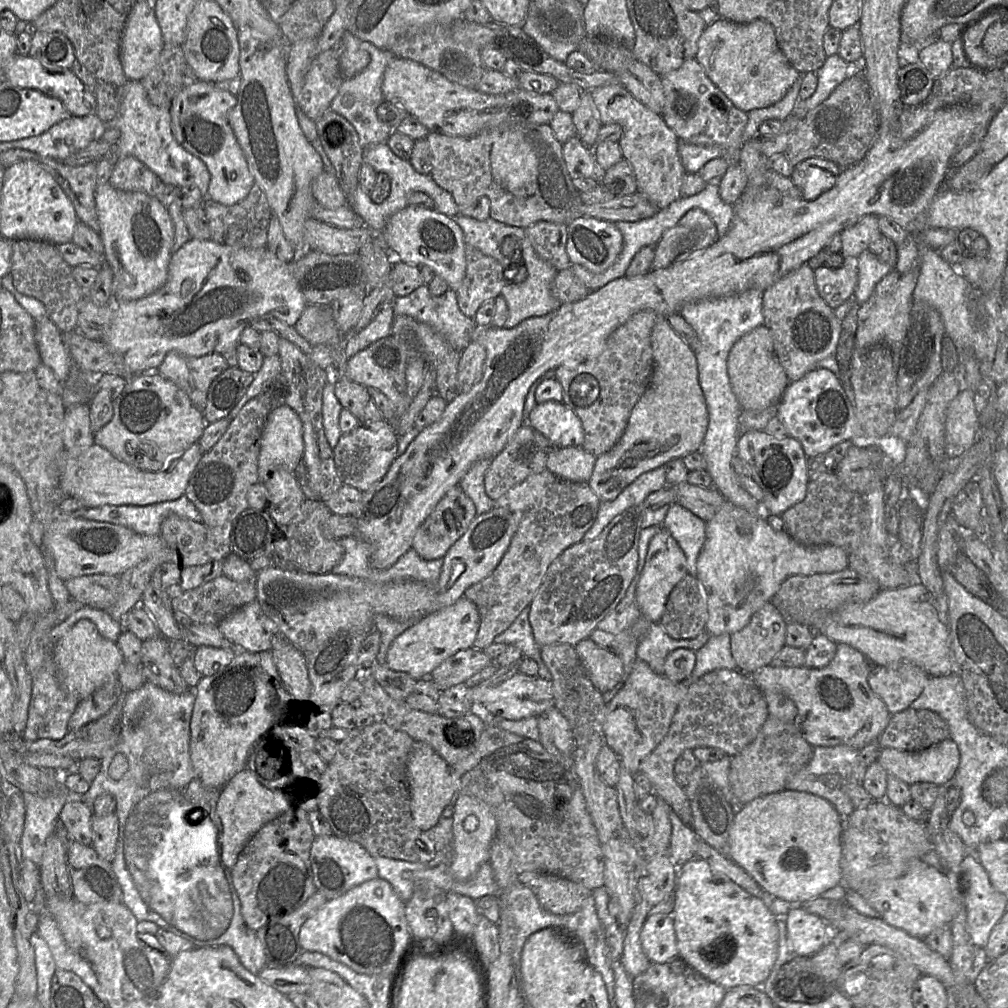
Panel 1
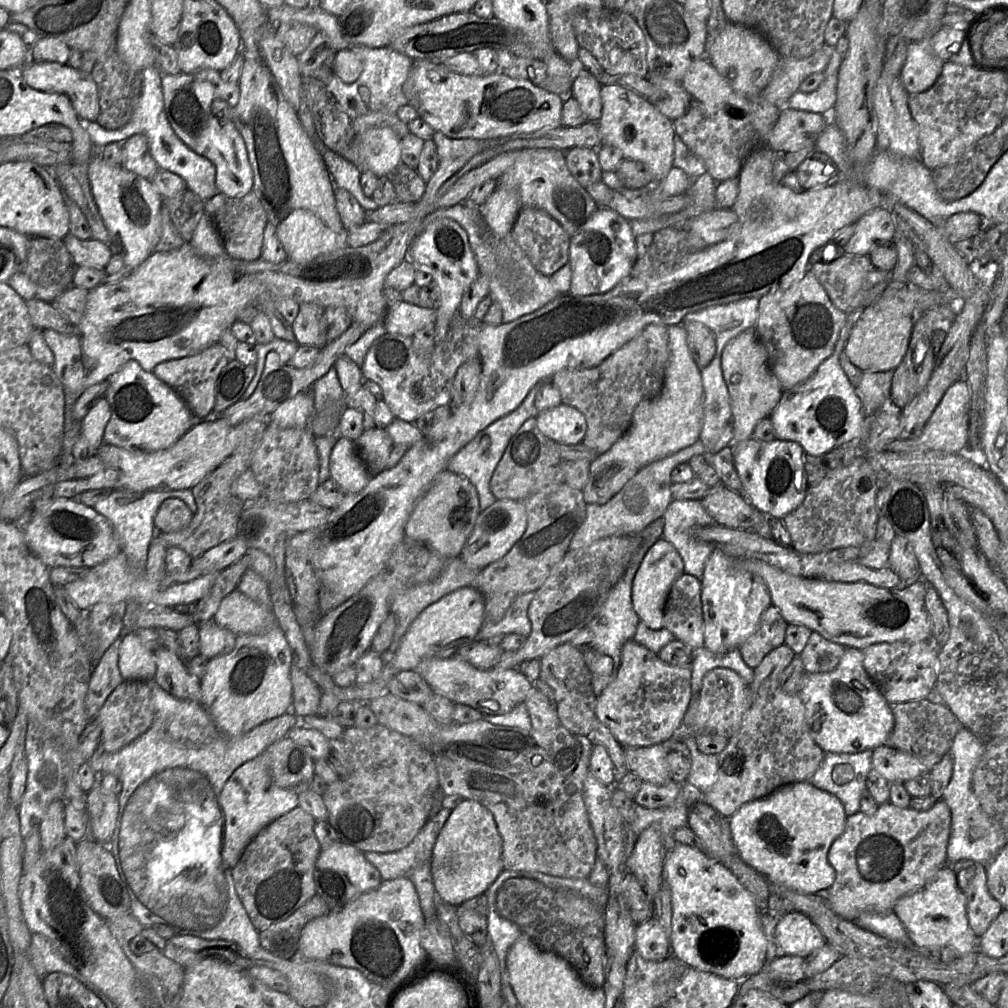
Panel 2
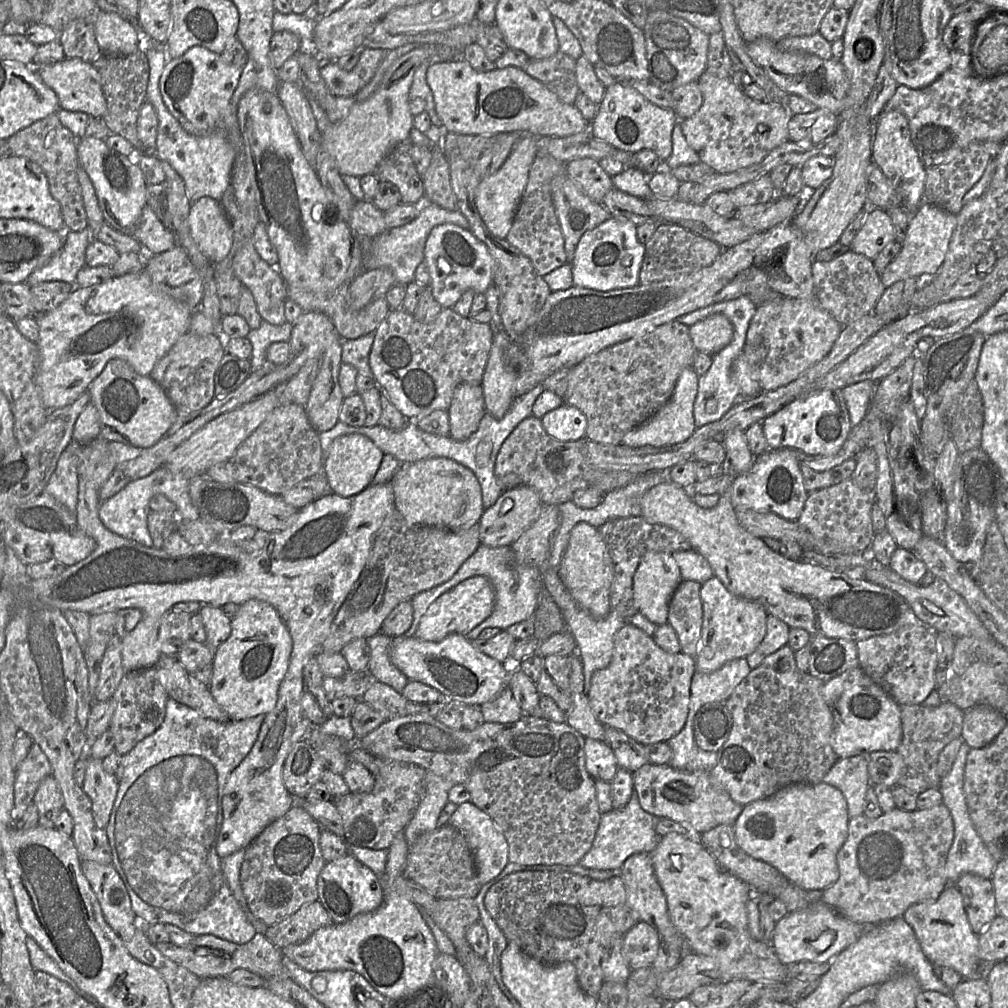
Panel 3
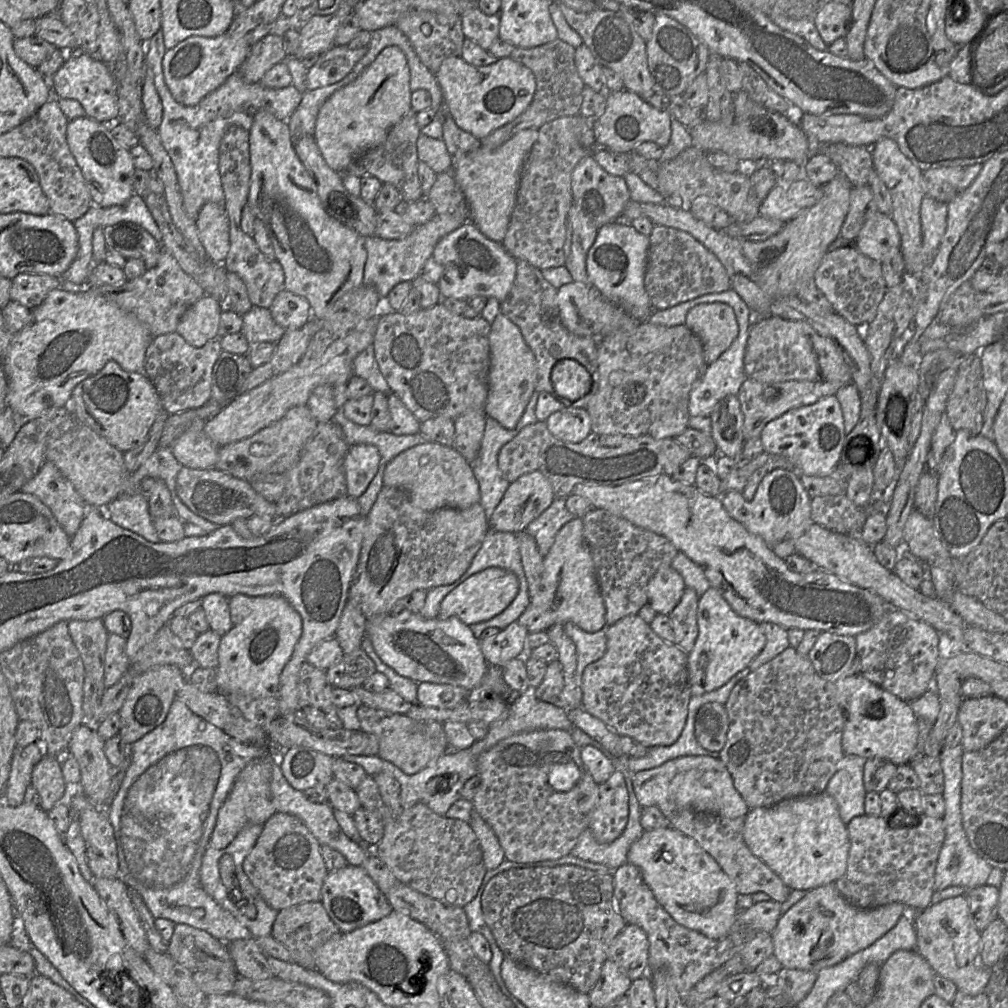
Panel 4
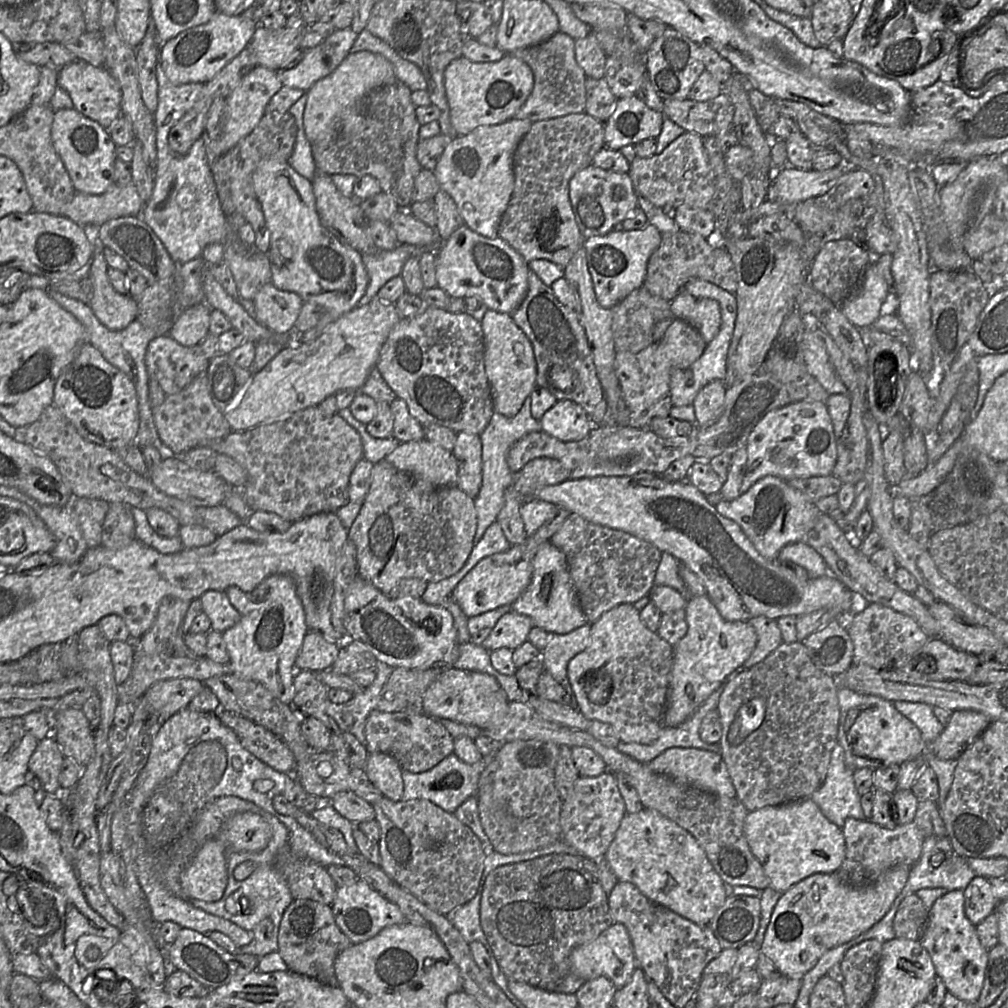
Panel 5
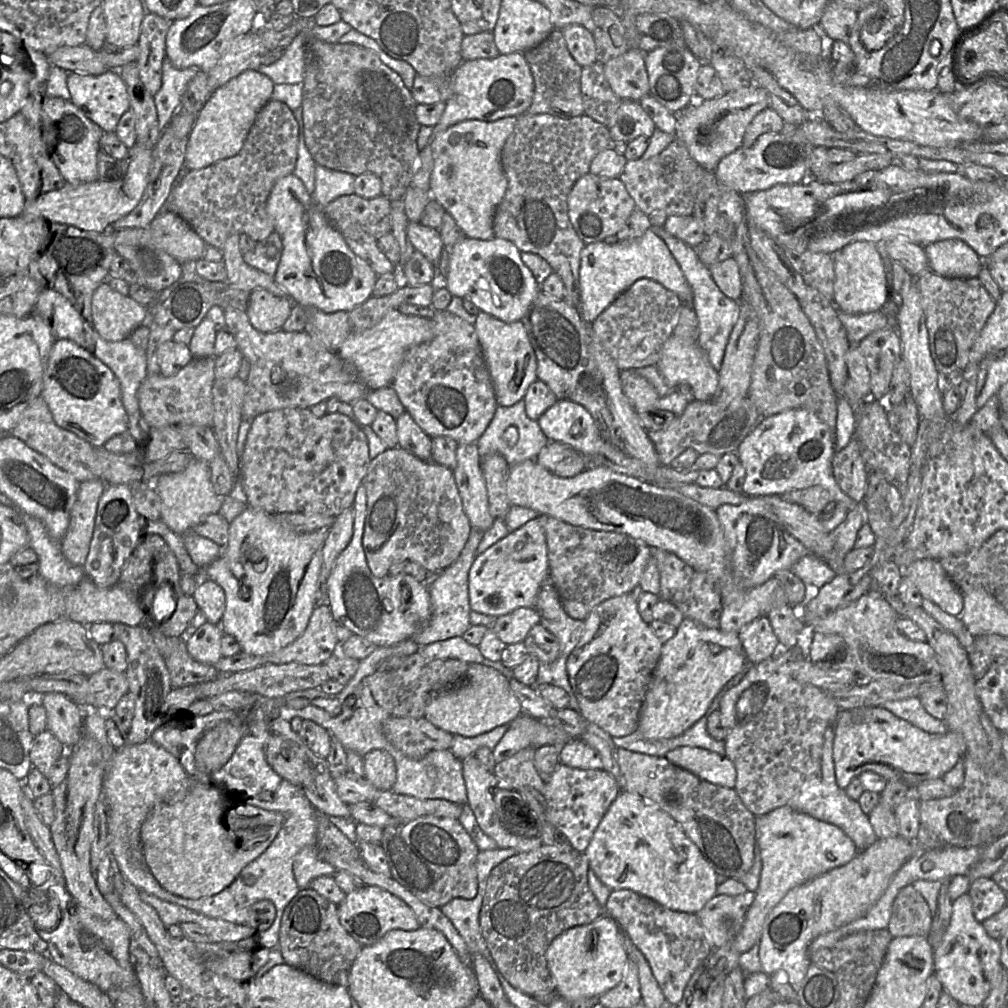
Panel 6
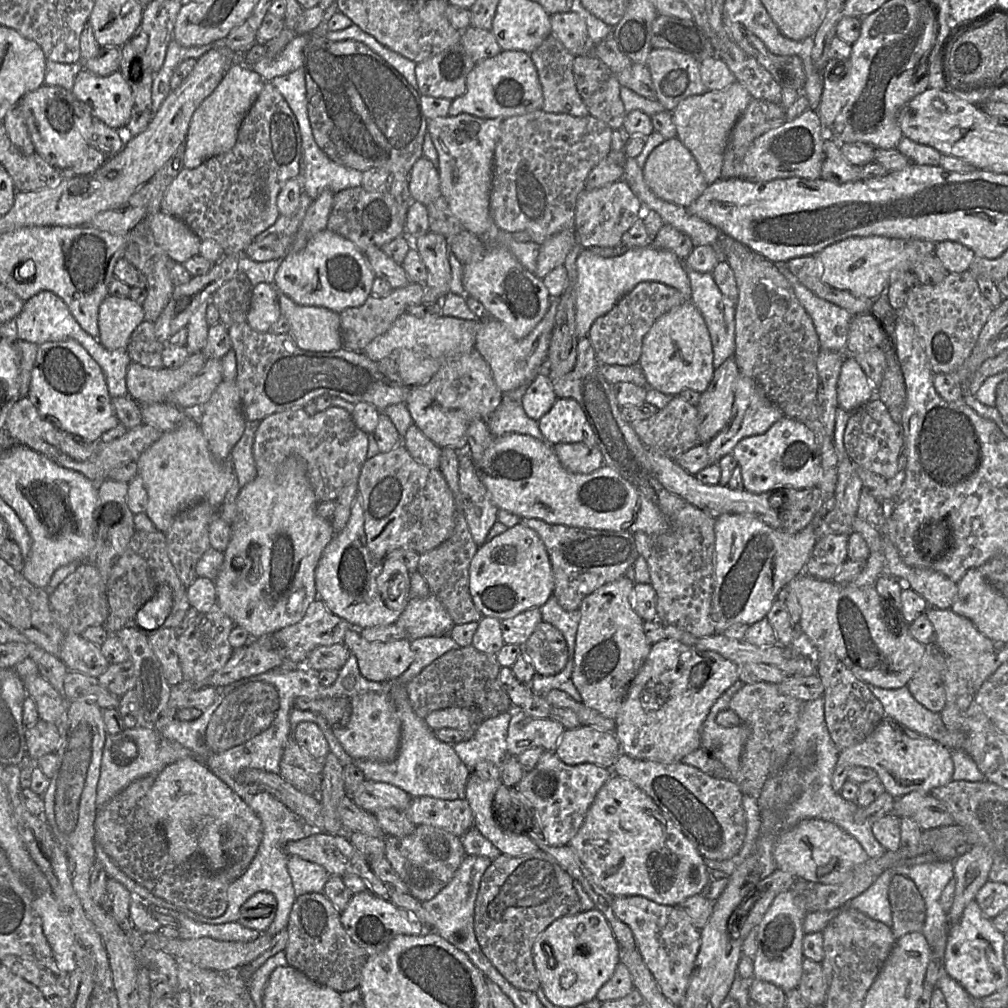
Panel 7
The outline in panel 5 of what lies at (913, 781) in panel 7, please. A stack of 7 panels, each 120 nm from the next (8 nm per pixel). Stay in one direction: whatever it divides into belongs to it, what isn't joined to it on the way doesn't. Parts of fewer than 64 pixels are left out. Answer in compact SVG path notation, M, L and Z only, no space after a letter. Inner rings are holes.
M844 686L838 687L837 697L840 709L837 740L851 770L901 765L927 752L928 745L919 729L894 707L893 702L875 695L860 694ZM953 711L941 734L929 746L930 751L943 760L957 759L991 722L988 716L978 711Z

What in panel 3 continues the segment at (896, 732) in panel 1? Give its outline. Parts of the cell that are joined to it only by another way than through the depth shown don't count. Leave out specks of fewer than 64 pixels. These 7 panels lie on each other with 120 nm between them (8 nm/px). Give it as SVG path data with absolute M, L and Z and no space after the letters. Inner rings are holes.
M949 702L939 706L900 705L902 741L897 749L906 765L919 772L928 784L928 789L938 789L941 778L937 773L938 758L946 745L961 737L964 711Z

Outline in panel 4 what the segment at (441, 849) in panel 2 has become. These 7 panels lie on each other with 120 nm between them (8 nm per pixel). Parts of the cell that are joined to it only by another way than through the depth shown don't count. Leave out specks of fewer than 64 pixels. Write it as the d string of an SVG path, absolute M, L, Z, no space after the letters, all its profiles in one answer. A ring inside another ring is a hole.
M474 809L468 823L480 843L486 869L497 868L505 860L505 854L494 831Z

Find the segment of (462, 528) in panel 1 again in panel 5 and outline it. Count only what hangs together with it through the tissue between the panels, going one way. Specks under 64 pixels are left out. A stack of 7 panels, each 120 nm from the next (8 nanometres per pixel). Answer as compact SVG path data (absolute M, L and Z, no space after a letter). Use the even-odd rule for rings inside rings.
M426 438L401 442L385 461L434 487L456 485L458 462L453 453Z

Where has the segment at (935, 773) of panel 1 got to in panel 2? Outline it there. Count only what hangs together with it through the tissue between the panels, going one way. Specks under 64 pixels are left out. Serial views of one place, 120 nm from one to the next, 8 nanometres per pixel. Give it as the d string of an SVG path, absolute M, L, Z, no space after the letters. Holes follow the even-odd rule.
M880 746L873 750L872 768L889 784L905 783L930 773L943 756L914 756L896 749Z

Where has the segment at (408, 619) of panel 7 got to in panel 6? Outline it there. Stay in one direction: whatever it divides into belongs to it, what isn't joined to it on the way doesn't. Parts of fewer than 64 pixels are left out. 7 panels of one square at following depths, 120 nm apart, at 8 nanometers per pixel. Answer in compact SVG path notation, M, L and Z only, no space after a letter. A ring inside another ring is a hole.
M471 527L468 540L457 560L443 570L437 579L429 585L432 614L428 623L412 637L420 647L452 637L462 636L470 627L469 615L471 609L468 597L468 573L475 559L475 551L483 535L484 532L482 530Z

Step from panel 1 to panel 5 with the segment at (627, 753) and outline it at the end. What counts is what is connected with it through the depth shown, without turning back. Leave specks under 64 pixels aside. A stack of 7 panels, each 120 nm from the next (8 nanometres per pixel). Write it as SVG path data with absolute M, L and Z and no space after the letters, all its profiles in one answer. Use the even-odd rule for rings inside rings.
M630 603L611 608L590 624L589 645L567 666L579 711L589 720L609 723L622 742L652 743L664 727L673 646L649 630Z

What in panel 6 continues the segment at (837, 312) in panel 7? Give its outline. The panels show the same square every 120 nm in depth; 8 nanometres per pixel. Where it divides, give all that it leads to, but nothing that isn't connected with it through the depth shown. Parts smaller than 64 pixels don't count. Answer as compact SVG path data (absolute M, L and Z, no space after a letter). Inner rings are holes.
M838 311L847 339L850 344L858 344L868 335L878 330L889 328L889 322L880 311L866 314L848 314Z

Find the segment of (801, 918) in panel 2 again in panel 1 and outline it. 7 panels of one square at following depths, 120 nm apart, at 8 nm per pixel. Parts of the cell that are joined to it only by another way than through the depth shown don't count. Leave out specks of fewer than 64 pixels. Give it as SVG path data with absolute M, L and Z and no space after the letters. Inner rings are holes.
M793 906L784 921L793 955L810 957L819 951L830 937L827 923L800 906Z

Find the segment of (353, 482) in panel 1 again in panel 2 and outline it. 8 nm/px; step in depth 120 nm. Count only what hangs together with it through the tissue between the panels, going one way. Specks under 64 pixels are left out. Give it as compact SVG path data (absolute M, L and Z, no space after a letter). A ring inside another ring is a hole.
M373 427L363 431L355 440L359 455L372 476L386 469L394 442L385 428Z

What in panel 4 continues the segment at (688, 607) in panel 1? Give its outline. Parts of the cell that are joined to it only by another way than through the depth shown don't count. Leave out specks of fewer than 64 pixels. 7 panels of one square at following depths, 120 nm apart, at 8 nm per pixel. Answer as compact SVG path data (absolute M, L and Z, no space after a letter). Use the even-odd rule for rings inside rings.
M685 587L679 603L668 615L674 631L674 644L689 653L698 636L697 609L699 596Z

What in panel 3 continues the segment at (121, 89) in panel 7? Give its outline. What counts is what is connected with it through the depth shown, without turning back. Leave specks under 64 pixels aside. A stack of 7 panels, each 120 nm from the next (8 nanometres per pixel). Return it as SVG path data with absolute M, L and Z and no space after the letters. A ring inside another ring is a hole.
M65 57L61 61L35 70L41 80L56 93L60 108L84 112L92 118L101 118L105 114L107 103L102 90L101 77L91 62Z

